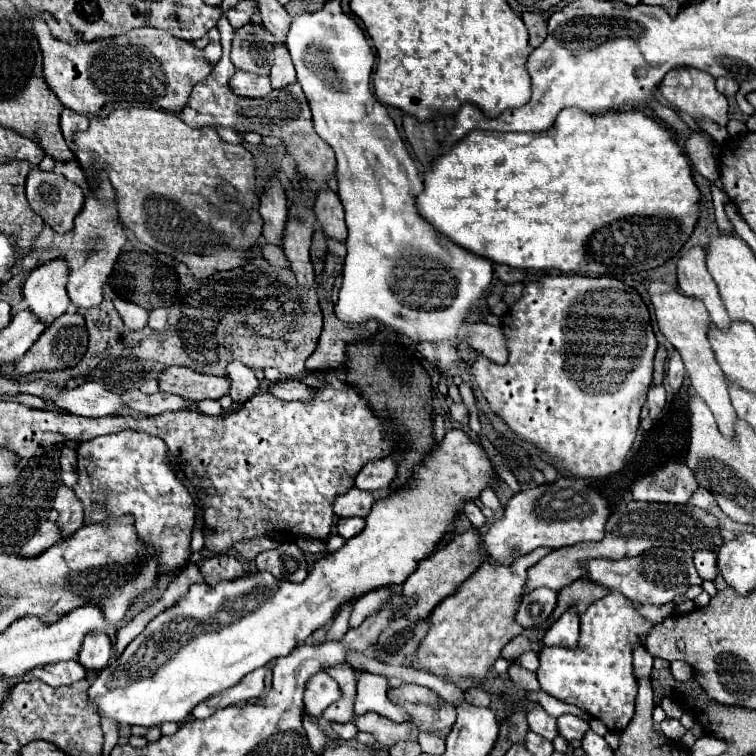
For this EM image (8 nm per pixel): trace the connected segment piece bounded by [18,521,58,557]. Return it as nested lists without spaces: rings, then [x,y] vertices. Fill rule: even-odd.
[[[46,521],[34,535],[32,539],[28,539],[28,543],[20,549],[20,557],[38,557],[40,553],[44,553],[48,547],[52,547],[56,543],[56,525],[52,521]]]

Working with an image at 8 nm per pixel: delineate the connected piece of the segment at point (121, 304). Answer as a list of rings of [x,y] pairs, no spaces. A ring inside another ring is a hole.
[[[122,299],[114,301],[114,307],[120,313],[120,317],[122,317],[124,325],[126,325],[126,331],[138,331],[138,329],[148,325],[148,311],[146,309],[138,307],[134,303],[122,301]]]

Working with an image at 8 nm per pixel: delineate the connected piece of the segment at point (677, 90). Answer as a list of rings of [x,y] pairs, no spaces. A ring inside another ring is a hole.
[[[690,67],[670,71],[660,83],[664,99],[692,117],[710,119],[718,125],[728,123],[728,101],[714,87],[714,77]]]

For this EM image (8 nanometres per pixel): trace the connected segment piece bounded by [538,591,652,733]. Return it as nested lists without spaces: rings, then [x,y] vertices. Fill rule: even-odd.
[[[610,591],[580,615],[580,641],[576,649],[543,647],[539,652],[538,681],[542,691],[580,707],[590,717],[600,719],[610,731],[622,733],[634,719],[638,691],[632,675],[632,651],[634,645],[644,643],[650,629],[652,623],[640,615],[628,597]]]

